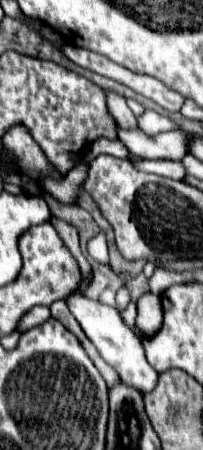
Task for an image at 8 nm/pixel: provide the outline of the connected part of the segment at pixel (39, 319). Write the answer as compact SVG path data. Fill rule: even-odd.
M35 306L35 308L31 308L23 318L21 318L21 322L17 324L17 330L19 332L27 332L27 330L31 330L33 326L37 326L37 324L43 324L45 320L49 318L49 308L39 308L39 306Z

